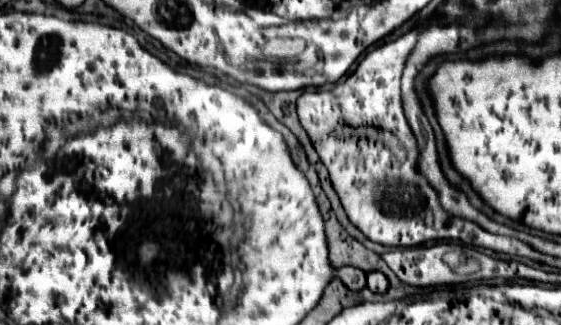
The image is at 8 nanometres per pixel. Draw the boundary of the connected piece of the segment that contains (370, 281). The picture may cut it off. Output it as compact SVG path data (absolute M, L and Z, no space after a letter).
M369 272L367 274L367 288L375 294L385 294L389 288L389 282L387 282L385 274L381 274L381 272Z

